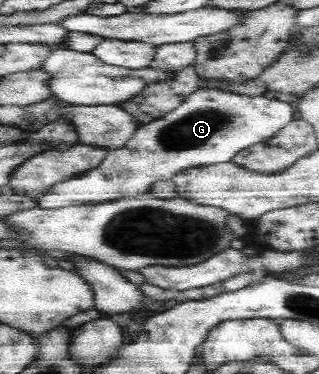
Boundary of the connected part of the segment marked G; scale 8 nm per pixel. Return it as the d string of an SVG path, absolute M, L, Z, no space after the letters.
M200 88L194 91L186 101L164 117L142 124L124 147L111 151L106 161L81 176L72 177L57 183L37 200L42 209L58 209L74 203L98 203L120 199L124 195L138 195L150 191L150 186L157 181L170 180L178 171L197 166L210 166L230 162L238 151L274 137L287 123L294 121L294 107L288 103L239 95L232 91L216 88Z

